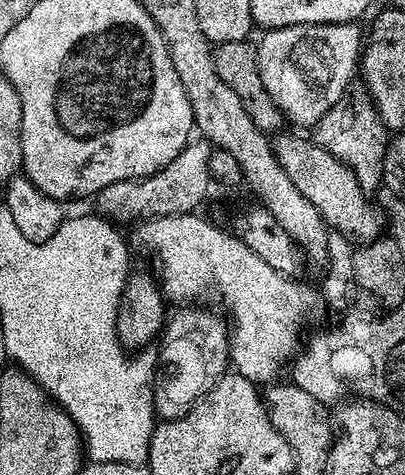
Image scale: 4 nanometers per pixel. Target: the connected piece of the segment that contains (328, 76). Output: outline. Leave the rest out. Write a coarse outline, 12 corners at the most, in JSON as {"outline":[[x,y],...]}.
{"outline":[[272,28],[257,41],[264,90],[302,130],[347,95],[364,32]]}

